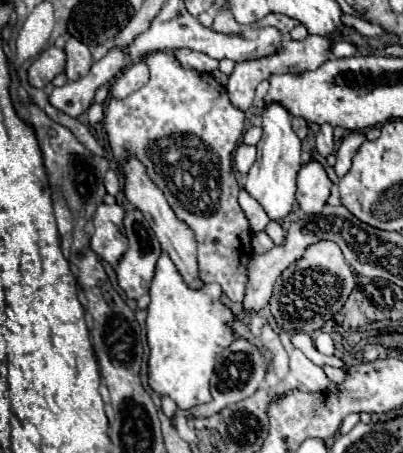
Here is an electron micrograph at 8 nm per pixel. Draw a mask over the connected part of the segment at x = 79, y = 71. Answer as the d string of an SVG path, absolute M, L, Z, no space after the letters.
M69 38L65 44L65 54L67 54L67 70L65 70L67 78L71 82L83 78L93 64L89 48L83 42L79 42L77 38Z

